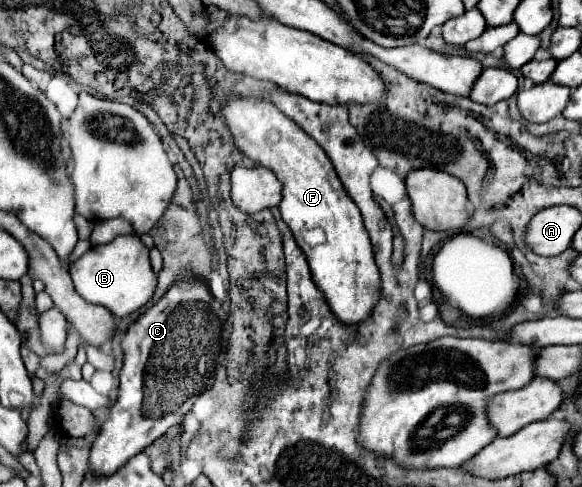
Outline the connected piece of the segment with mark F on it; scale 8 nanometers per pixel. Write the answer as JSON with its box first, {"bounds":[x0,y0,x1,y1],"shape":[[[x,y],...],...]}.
{"bounds":[225,98,381,326],"shape":[[[255,98],[229,100],[225,118],[237,148],[257,164],[273,170],[283,182],[283,200],[279,204],[281,218],[291,228],[297,246],[303,250],[313,282],[323,292],[331,312],[343,326],[359,326],[359,322],[365,322],[371,316],[375,302],[381,298],[381,274],[361,212],[345,192],[331,160],[313,138],[303,134],[303,130],[271,102]]]}

